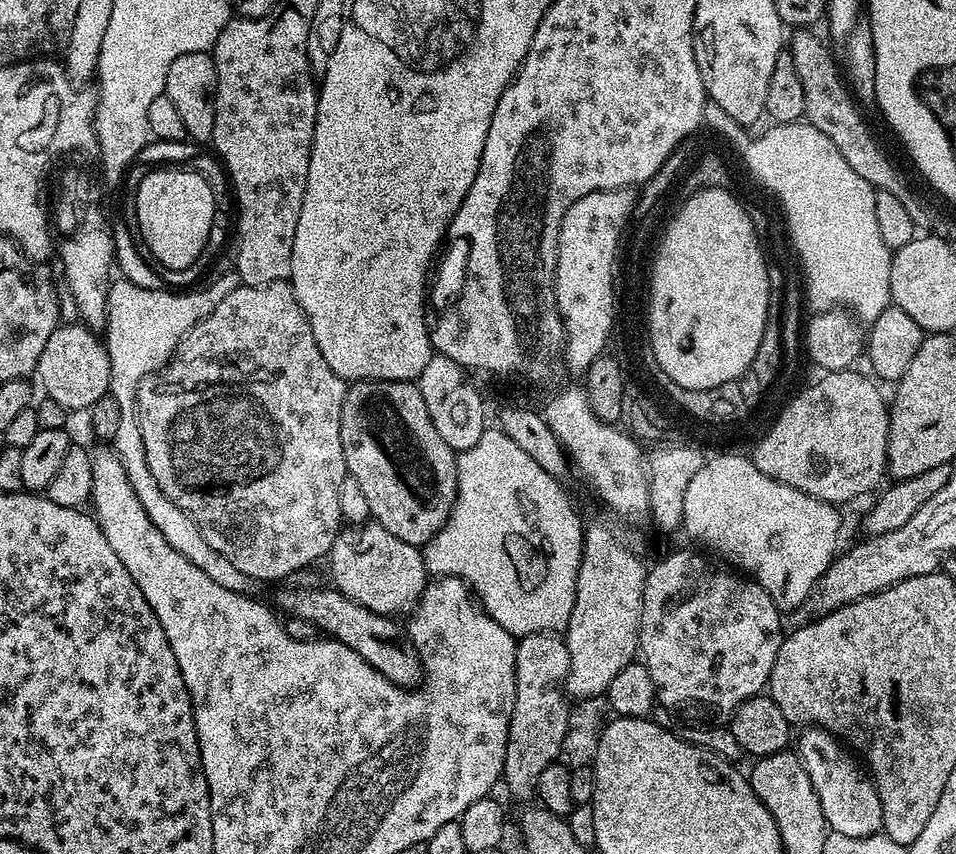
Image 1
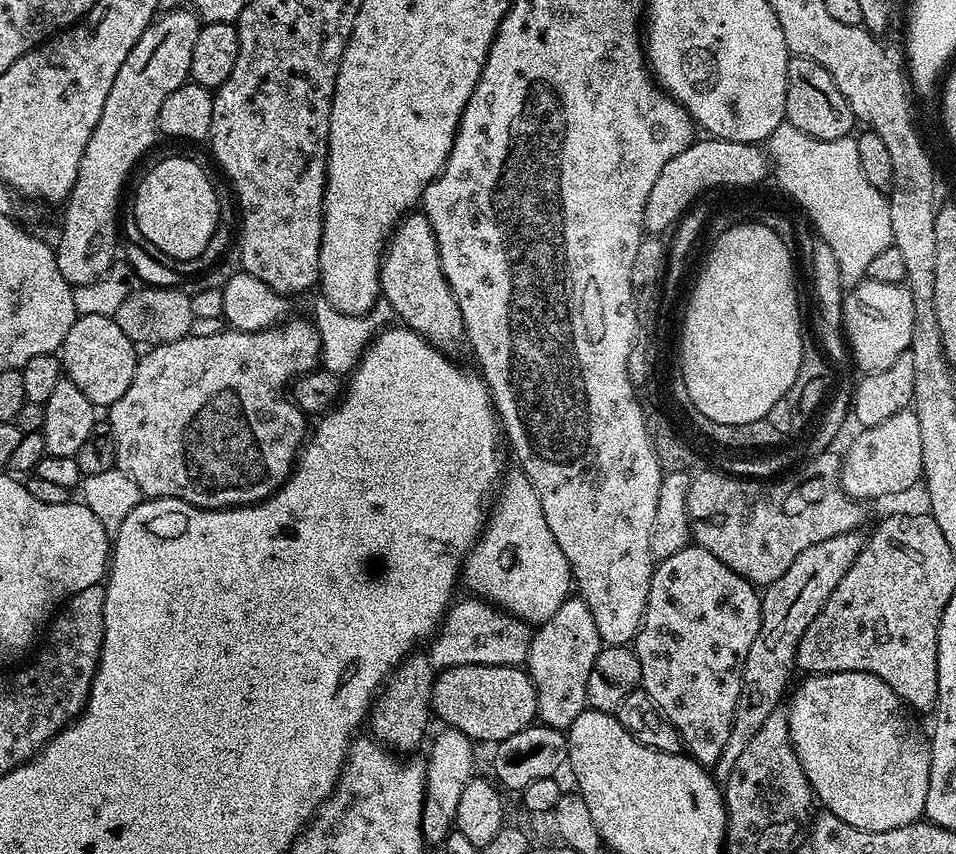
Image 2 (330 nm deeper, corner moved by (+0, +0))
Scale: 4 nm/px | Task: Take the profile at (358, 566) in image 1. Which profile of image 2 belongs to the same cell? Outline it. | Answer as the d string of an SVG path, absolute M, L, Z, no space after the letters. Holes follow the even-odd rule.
M417 650L407 656L384 681L382 691L377 695L370 709L371 732L375 739L385 745L401 744L404 748L416 748L424 740L428 732L428 719L433 719L431 704L432 684L437 673L431 658L423 651Z

